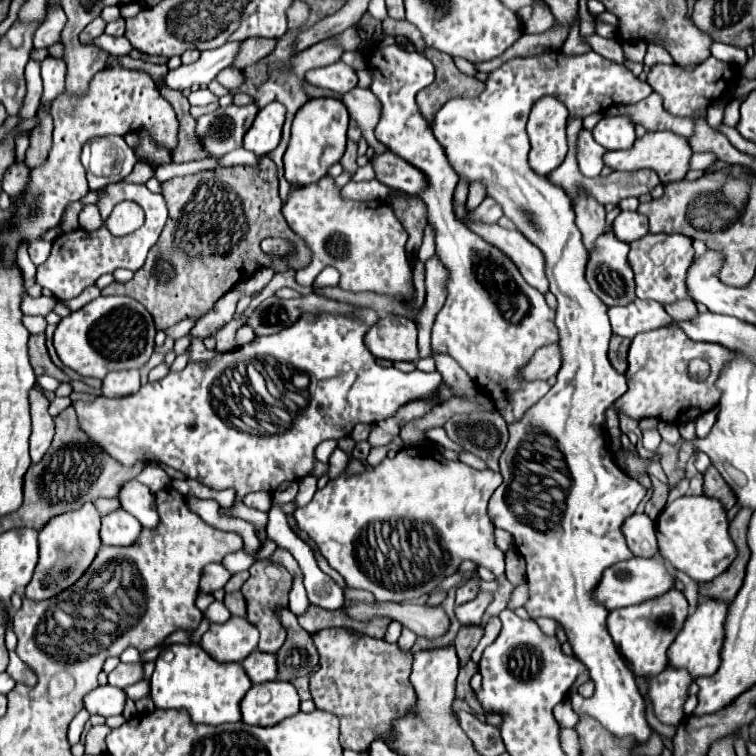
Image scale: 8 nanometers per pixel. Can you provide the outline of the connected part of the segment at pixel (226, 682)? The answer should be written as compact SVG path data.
M172 644L156 660L156 670L150 680L150 696L156 708L186 708L196 724L226 724L240 722L240 702L252 686L242 664L222 664L208 656L198 644Z

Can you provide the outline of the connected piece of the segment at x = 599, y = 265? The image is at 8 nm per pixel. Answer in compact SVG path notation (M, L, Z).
M612 230L606 232L606 236L598 238L596 250L590 254L588 268L586 268L586 280L590 282L590 288L594 294L606 304L606 306L616 306L616 304L630 304L636 300L636 282L634 282L634 272L628 264L628 244L620 242Z

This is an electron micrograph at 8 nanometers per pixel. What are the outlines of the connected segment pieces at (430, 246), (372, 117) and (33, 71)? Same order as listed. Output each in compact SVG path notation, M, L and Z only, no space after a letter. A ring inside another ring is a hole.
M426 228L426 230L424 230L424 242L422 242L422 246L420 246L418 258L420 258L422 262L426 262L426 260L432 258L432 256L434 256L434 238L430 236L430 228Z
M352 88L348 94L342 96L342 102L346 104L350 118L358 124L362 130L362 138L378 152L386 152L386 146L376 140L374 128L380 120L380 104L378 98L368 88Z
M30 60L26 66L26 84L28 84L28 92L24 98L24 106L20 110L20 118L28 120L34 118L40 98L42 98L42 78L40 78L40 62L38 60Z

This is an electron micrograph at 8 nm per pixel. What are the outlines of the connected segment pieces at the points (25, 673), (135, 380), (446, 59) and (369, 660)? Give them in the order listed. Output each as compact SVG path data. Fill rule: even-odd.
M10 652L10 664L8 664L6 672L10 672L10 676L18 682L26 682L30 686L36 682L36 676L24 666L24 662L16 656L16 652Z
M118 370L110 372L102 380L102 396L106 398L120 398L140 390L140 374L138 370Z
M426 48L424 56L428 60L432 60L434 68L436 68L436 78L430 86L426 86L424 90L418 92L416 102L420 106L422 116L426 116L426 120L432 124L434 120L434 112L438 112L438 108L450 100L450 98L466 98L466 96L476 96L476 92L480 92L484 88L484 82L462 74L452 58L444 52L438 52L434 48Z
M328 628L310 634L320 654L320 666L310 676L310 692L318 710L328 710L340 718L340 744L344 750L366 752L372 740L394 742L394 722L406 714L414 714L416 690L410 682L412 652L402 650L398 644L370 638L346 628Z

